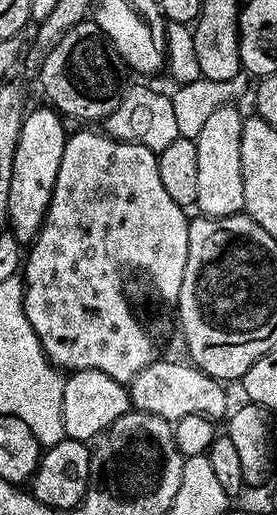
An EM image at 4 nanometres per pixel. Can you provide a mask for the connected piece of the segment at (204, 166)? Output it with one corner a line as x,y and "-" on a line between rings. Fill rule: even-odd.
234,104
222,105
209,115
205,127
201,127
201,135
194,138
197,147
197,199
195,205
198,212
204,217
228,217
234,213
244,212
243,200
245,187
241,175
241,127
245,120
244,114
235,110

